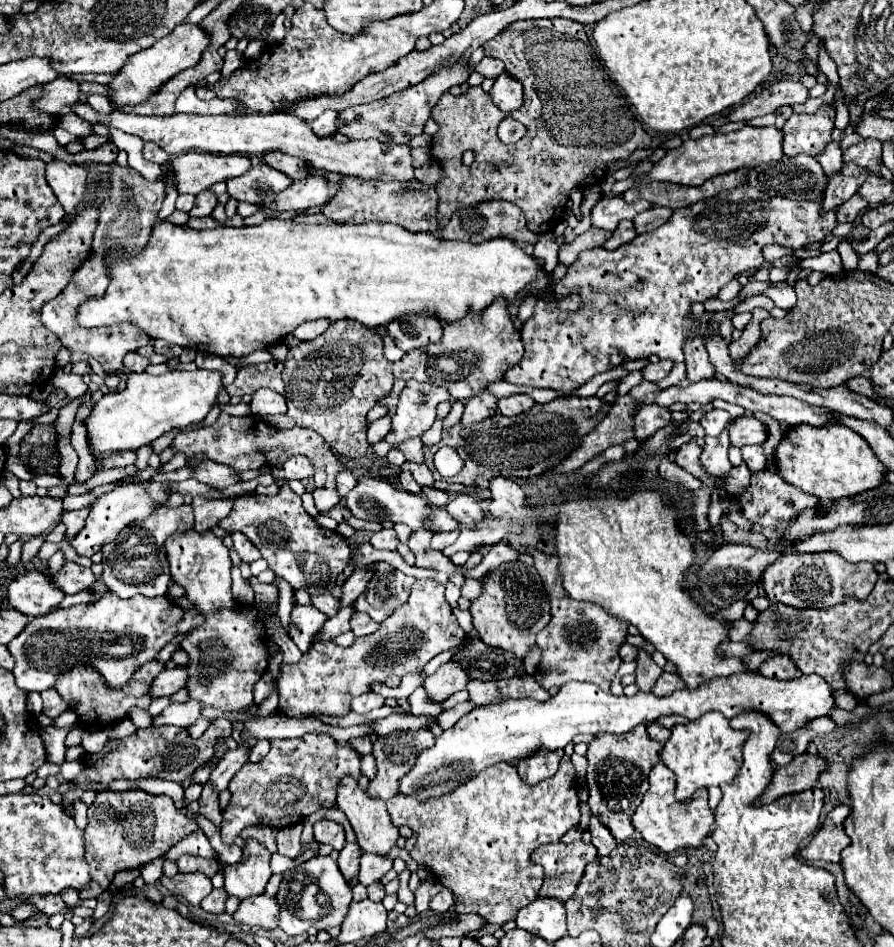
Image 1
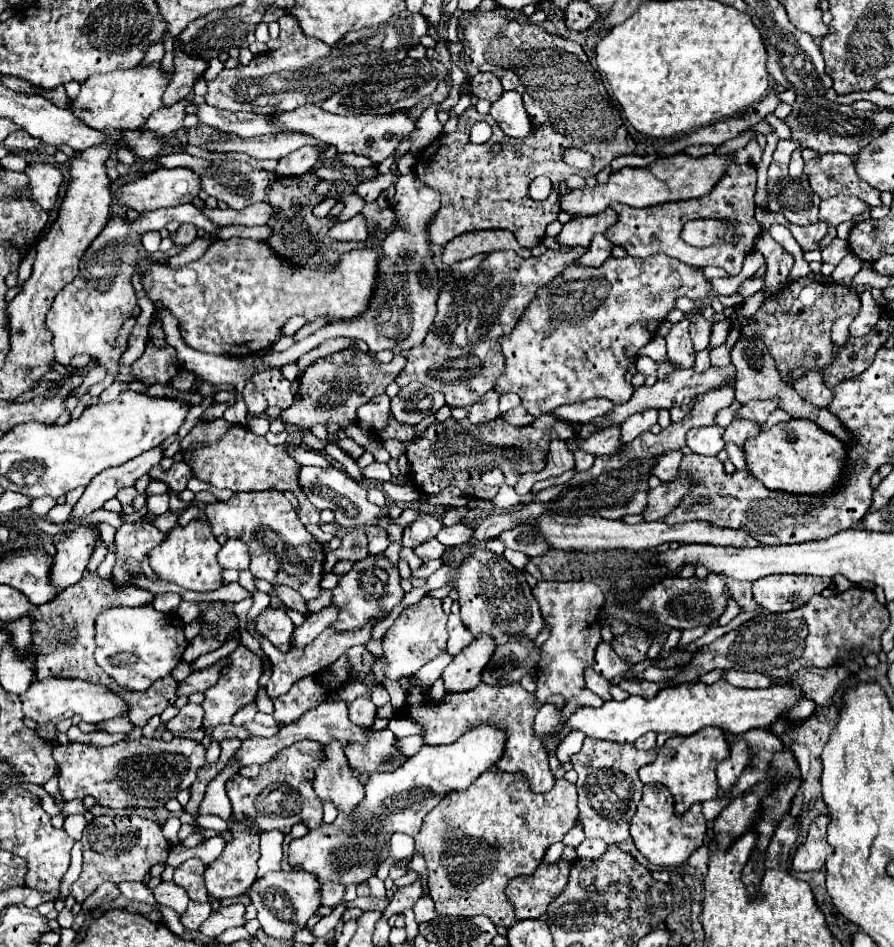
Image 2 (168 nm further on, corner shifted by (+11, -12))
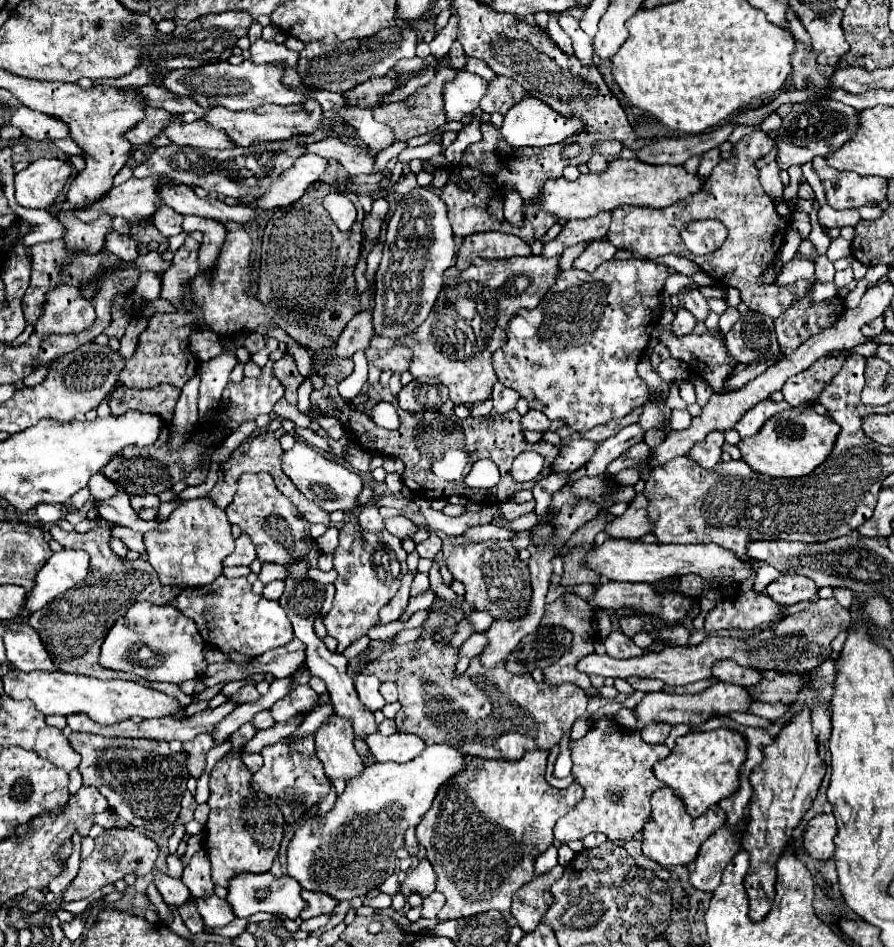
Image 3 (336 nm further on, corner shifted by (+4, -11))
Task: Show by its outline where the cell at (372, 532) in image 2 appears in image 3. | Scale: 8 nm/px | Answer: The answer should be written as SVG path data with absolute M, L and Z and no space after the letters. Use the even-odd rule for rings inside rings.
M366 505L366 507L360 511L358 521L360 521L362 529L366 529L366 531L370 531L370 533L380 533L382 529L386 529L386 527L384 527L384 519L380 517L376 505Z

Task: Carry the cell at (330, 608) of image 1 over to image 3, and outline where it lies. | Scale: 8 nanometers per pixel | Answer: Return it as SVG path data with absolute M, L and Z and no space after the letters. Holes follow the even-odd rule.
M272 581L262 591L262 595L266 599L274 599L274 601L278 601L282 597L282 593L284 593L284 581Z

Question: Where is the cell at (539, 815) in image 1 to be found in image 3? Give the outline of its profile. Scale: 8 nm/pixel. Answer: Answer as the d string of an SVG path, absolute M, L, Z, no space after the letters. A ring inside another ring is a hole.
M528 751L518 761L502 759L470 759L468 769L452 777L438 791L432 809L422 817L422 825L416 827L416 837L420 845L428 851L428 861L438 875L436 891L446 897L446 905L438 913L440 921L470 917L490 909L500 911L506 919L512 917L510 901L512 893L518 891L524 883L534 879L534 863L552 845L552 829L556 821L570 813L574 805L582 799L584 789L578 783L572 783L568 789L554 789L546 783L546 751Z

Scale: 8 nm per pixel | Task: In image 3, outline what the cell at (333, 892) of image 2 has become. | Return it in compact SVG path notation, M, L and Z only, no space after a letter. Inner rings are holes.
M304 891L302 897L308 901L308 909L302 911L302 919L310 919L310 917L316 917L316 915L322 915L322 913L330 913L338 901L334 901L334 897L326 897L324 893L314 893L314 891Z

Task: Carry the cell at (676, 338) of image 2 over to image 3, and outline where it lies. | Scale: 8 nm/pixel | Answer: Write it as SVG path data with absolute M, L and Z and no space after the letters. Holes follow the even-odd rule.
M682 307L682 309L676 311L676 319L672 321L672 333L674 333L676 337L682 337L682 335L690 333L690 331L694 329L694 325L696 325L694 315L692 315L688 309Z

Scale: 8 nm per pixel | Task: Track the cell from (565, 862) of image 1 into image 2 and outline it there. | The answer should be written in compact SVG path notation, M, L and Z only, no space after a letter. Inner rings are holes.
M559 860L555 864L541 862L535 874L519 876L505 888L505 896L517 912L517 920L541 918L551 900L555 900L567 884L571 864Z

